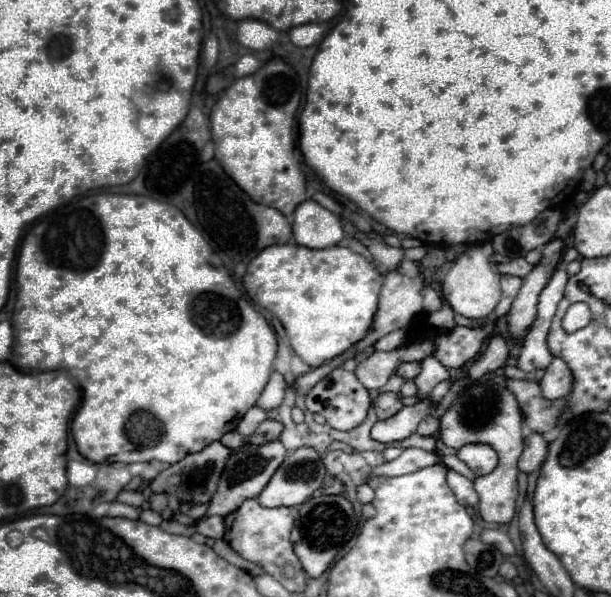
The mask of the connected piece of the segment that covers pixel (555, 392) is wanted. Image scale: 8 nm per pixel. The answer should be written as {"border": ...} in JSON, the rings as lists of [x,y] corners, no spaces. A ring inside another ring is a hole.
{"border":[[[555,358],[549,368],[545,370],[545,376],[541,378],[539,386],[541,392],[545,394],[545,398],[549,400],[557,400],[557,398],[565,398],[571,392],[571,384],[573,384],[573,376],[569,366],[561,360]]]}

